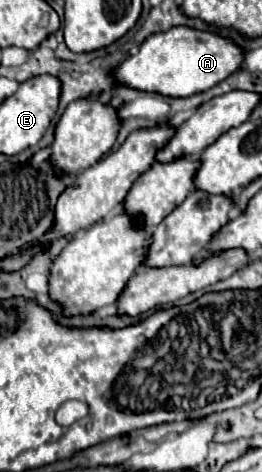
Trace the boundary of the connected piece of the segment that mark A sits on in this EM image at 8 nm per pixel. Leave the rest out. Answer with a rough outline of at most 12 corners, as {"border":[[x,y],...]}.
{"border":[[211,30],[149,36],[115,78],[185,98],[237,72],[245,50]]}

